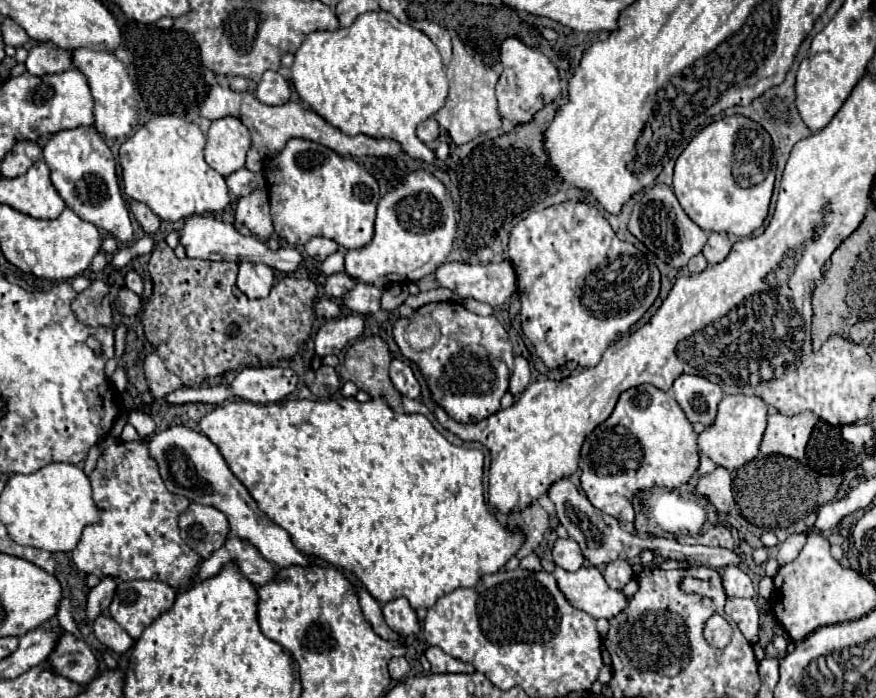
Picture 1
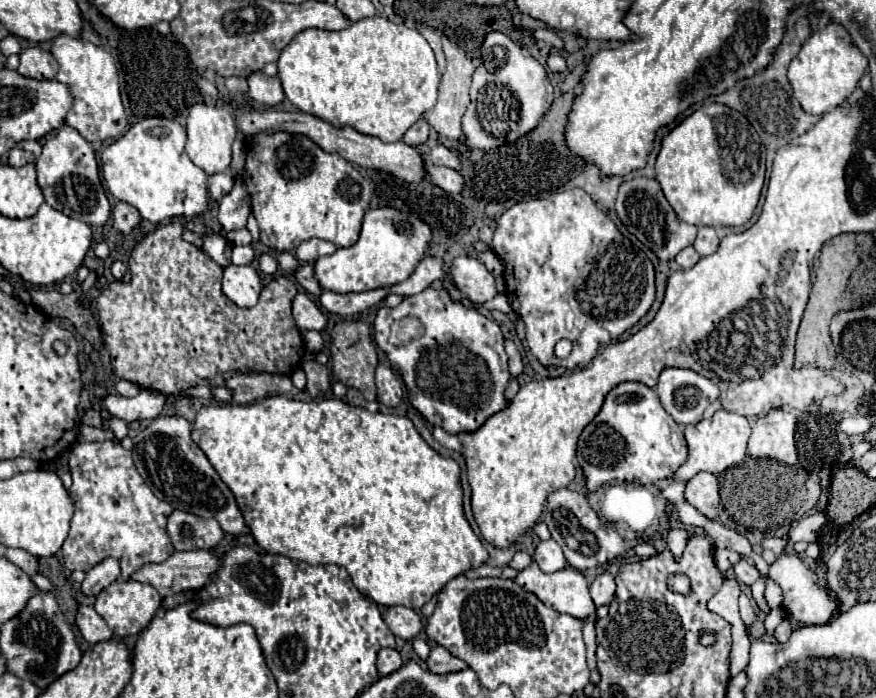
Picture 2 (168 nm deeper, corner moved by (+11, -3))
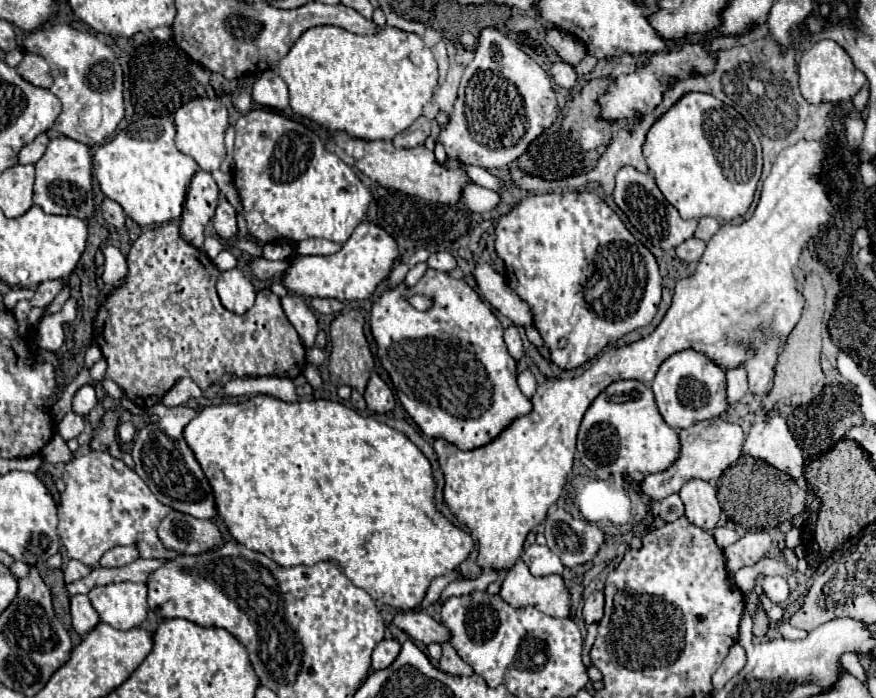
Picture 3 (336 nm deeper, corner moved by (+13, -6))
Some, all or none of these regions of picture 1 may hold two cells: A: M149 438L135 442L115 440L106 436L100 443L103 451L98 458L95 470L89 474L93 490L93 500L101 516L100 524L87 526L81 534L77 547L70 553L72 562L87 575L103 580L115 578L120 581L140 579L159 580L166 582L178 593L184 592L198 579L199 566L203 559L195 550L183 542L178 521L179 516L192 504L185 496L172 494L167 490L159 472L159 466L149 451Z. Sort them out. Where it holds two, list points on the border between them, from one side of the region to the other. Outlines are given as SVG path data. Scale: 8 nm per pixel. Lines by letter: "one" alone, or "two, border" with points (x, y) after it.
A: one

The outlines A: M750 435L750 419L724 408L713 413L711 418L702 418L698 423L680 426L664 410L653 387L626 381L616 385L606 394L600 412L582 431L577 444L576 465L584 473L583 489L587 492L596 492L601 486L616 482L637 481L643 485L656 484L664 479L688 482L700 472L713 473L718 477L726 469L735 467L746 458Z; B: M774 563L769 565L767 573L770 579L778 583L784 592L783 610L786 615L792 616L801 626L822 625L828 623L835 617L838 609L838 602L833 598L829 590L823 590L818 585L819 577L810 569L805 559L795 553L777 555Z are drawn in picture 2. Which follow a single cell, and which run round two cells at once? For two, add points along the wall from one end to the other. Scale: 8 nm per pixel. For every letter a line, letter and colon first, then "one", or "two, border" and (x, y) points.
A: two, border (684, 427), (684, 438), (687, 448), (686, 459), (671, 475), (671, 479)
B: one

